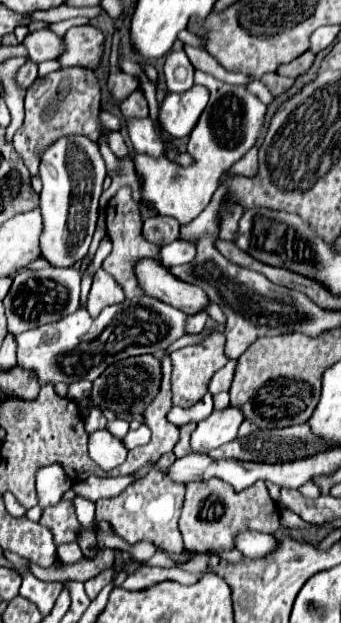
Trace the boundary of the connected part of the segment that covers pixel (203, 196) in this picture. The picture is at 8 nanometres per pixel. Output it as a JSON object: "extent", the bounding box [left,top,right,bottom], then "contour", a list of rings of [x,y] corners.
{"extent":[133,76,266,226],"contour":[[[212,76],[210,102],[188,140],[188,154],[194,162],[188,167],[179,167],[165,157],[155,159],[145,154],[136,154],[133,162],[142,175],[142,196],[154,202],[158,214],[176,218],[180,226],[190,224],[192,218],[196,218],[196,214],[208,206],[212,194],[220,186],[220,180],[230,170],[230,166],[256,144],[264,116],[266,104],[262,104],[252,92],[248,92],[244,86],[230,86]]]}

